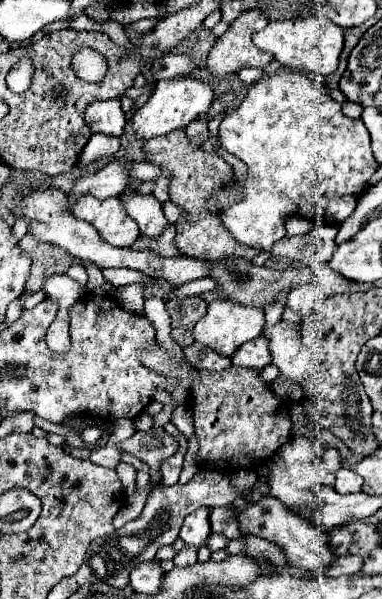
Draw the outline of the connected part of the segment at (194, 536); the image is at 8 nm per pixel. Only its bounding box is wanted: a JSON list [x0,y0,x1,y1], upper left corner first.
[180,508,210,546]

